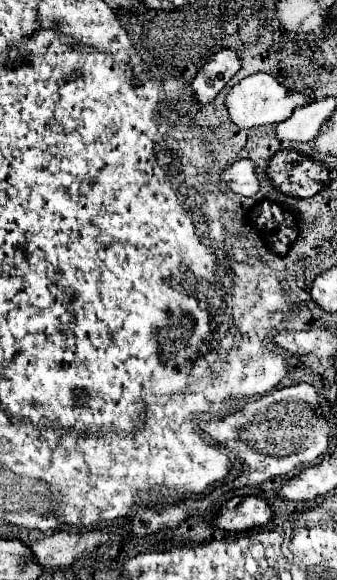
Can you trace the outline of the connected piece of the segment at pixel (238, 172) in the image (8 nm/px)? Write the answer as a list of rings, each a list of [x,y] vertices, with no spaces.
[[[249,159],[235,161],[227,169],[223,169],[221,179],[223,179],[223,183],[227,183],[227,187],[233,193],[243,195],[243,197],[251,197],[253,193],[259,191],[259,181],[253,171],[253,163]]]

